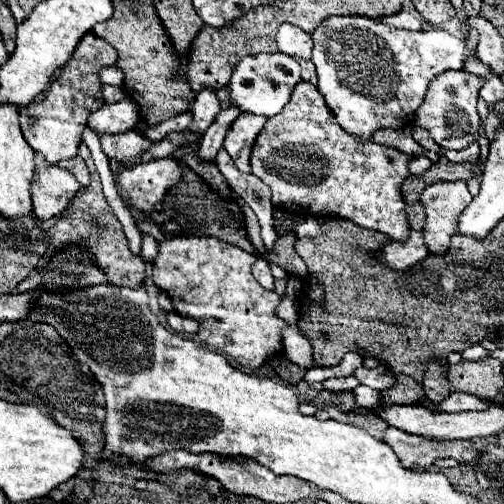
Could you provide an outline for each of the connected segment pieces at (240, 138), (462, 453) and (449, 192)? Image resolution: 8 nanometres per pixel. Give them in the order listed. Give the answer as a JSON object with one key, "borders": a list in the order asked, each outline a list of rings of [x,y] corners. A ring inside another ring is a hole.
{"borders":[[[[241,113],[233,127],[227,131],[223,145],[227,149],[227,153],[231,155],[235,167],[243,173],[251,173],[249,167],[249,155],[251,155],[251,145],[255,143],[255,137],[259,135],[259,131],[265,125],[265,117],[261,115],[249,115],[249,113]]],[[[395,427],[385,431],[383,441],[407,469],[429,469],[441,457],[453,457],[459,463],[475,463],[479,459],[479,451],[469,441],[427,441]]],[[[441,181],[425,187],[421,203],[425,207],[425,243],[431,253],[443,255],[451,247],[451,237],[459,235],[459,215],[473,201],[467,183]]]]}

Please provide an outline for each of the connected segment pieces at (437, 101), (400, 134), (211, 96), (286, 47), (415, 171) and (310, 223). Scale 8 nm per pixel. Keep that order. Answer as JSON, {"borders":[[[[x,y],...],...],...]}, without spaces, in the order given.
{"borders":[[[[445,71],[445,75],[437,75],[433,79],[433,87],[427,89],[425,101],[415,115],[415,125],[425,127],[435,143],[443,149],[465,149],[467,145],[475,143],[479,137],[479,115],[477,115],[477,97],[483,79],[467,71]]],[[[405,127],[405,129],[397,129],[397,131],[375,131],[375,143],[381,143],[381,145],[387,145],[387,147],[393,147],[397,151],[403,151],[407,155],[415,153],[427,153],[421,145],[417,145],[413,139],[411,139],[411,127]]],[[[203,87],[195,97],[195,103],[193,103],[193,109],[191,109],[193,123],[187,131],[201,137],[203,131],[207,131],[207,127],[215,121],[215,115],[219,111],[221,111],[221,107],[219,107],[219,99],[217,99],[215,91],[209,89],[209,87]]],[[[283,23],[277,33],[277,45],[279,45],[279,51],[285,55],[291,55],[303,61],[311,59],[311,49],[313,49],[311,35],[299,27]]],[[[415,157],[415,159],[411,159],[411,163],[409,163],[411,175],[419,175],[419,173],[427,171],[429,167],[431,167],[431,161],[429,161],[427,157]]],[[[309,217],[309,219],[305,219],[303,223],[299,223],[299,227],[295,229],[295,233],[297,233],[297,237],[317,237],[319,235],[319,221],[321,219],[315,219],[315,217]]]]}

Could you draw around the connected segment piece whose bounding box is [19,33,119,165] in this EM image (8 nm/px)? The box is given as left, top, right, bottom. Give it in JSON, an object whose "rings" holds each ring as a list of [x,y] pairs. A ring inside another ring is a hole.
{"rings":[[[87,33],[83,37],[83,43],[79,43],[79,47],[75,49],[75,55],[61,69],[57,81],[49,87],[45,99],[41,103],[29,103],[19,111],[19,123],[27,143],[33,147],[33,151],[43,153],[51,165],[77,155],[81,133],[87,125],[89,113],[97,111],[105,103],[101,95],[103,83],[99,79],[99,71],[105,67],[113,67],[117,63],[117,57],[119,55],[115,47],[111,47],[95,33]]]}

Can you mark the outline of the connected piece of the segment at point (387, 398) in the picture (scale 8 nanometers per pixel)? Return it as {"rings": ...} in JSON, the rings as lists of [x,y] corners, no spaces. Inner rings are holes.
{"rings":[[[397,375],[397,381],[391,389],[383,391],[381,405],[417,405],[423,395],[423,387],[407,375]]]}

